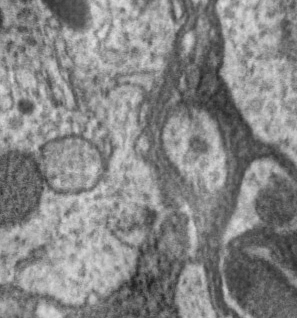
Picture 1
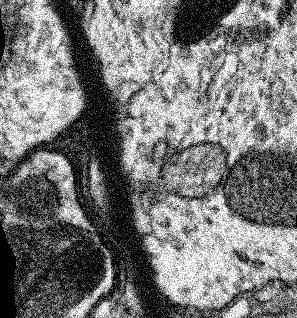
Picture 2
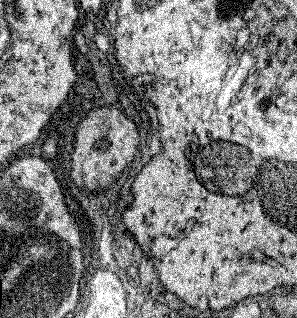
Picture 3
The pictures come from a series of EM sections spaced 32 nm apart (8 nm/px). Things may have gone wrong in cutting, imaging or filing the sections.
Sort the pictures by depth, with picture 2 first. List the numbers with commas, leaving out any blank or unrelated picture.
2, 1, 3

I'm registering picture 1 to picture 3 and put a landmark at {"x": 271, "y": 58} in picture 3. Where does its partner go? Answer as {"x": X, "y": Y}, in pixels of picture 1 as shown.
{"x": 28, "y": 64}

